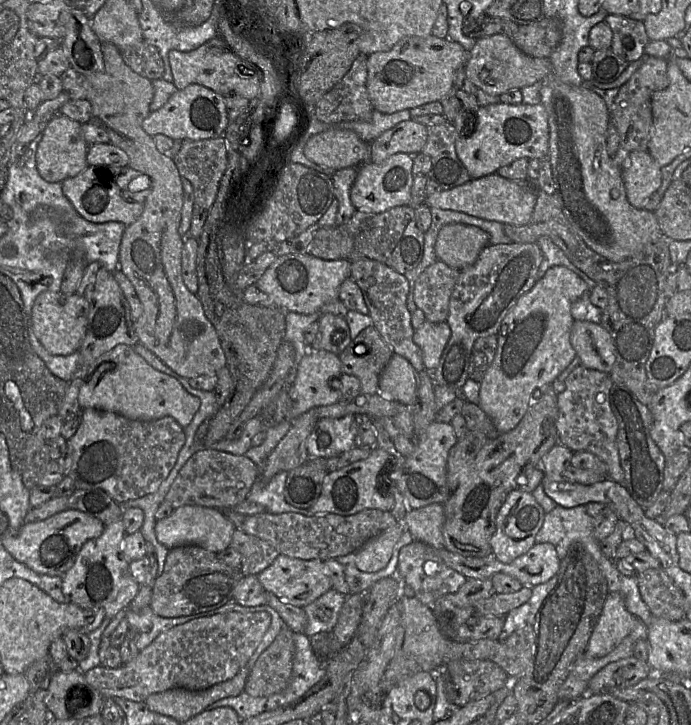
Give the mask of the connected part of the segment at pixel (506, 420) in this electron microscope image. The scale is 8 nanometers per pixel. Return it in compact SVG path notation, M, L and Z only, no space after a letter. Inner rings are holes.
M553 266L539 279L533 288L522 295L504 318L498 332L498 347L494 360L480 383L480 407L490 417L500 433L513 430L522 420L534 398L543 388L553 385L576 352L570 334L573 322L571 306L587 290L587 284L565 266Z

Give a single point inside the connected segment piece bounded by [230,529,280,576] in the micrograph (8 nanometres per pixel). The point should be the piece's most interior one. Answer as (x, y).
(257, 554)

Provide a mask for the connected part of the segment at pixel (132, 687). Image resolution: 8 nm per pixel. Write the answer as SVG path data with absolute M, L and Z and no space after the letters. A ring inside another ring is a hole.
M231 611L193 619L161 633L131 662L122 664L121 667L115 669L100 665L84 673L84 678L103 698L120 697L133 702L145 702L151 694L170 689L205 690L231 679L247 665L270 623L271 617L267 612L241 613Z

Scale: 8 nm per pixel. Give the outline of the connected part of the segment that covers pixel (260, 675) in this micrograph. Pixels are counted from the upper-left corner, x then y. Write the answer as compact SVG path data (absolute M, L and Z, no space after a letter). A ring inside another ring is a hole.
M285 626L255 662L244 691L253 697L284 691L292 676L294 654L293 632Z

